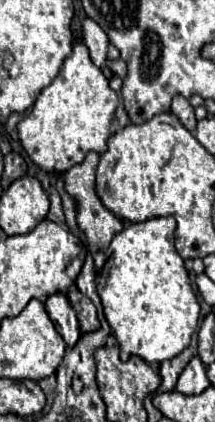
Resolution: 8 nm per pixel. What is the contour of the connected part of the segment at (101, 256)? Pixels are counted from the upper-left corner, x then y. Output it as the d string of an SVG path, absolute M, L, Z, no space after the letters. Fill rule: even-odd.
M90 152L86 156L86 160L78 166L72 166L66 174L64 174L64 188L66 192L70 194L70 198L76 202L76 222L78 222L78 228L84 232L86 236L86 242L88 242L88 250L94 258L94 264L96 264L96 270L102 270L104 262L106 262L106 250L110 246L110 240L124 228L122 226L122 220L110 212L108 208L102 206L100 198L96 196L96 190L94 190L94 174L96 174L96 164L98 164L98 154L96 152Z

